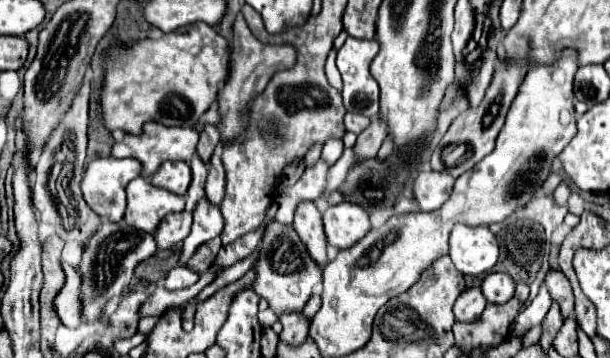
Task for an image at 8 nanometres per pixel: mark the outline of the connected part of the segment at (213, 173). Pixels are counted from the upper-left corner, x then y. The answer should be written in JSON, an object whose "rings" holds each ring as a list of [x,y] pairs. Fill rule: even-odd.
{"rings":[[[218,150],[214,152],[208,166],[210,166],[210,172],[208,172],[208,180],[206,180],[206,200],[214,206],[220,206],[220,202],[224,200],[226,178],[224,178],[224,168],[222,168],[222,160],[220,160]]]}

